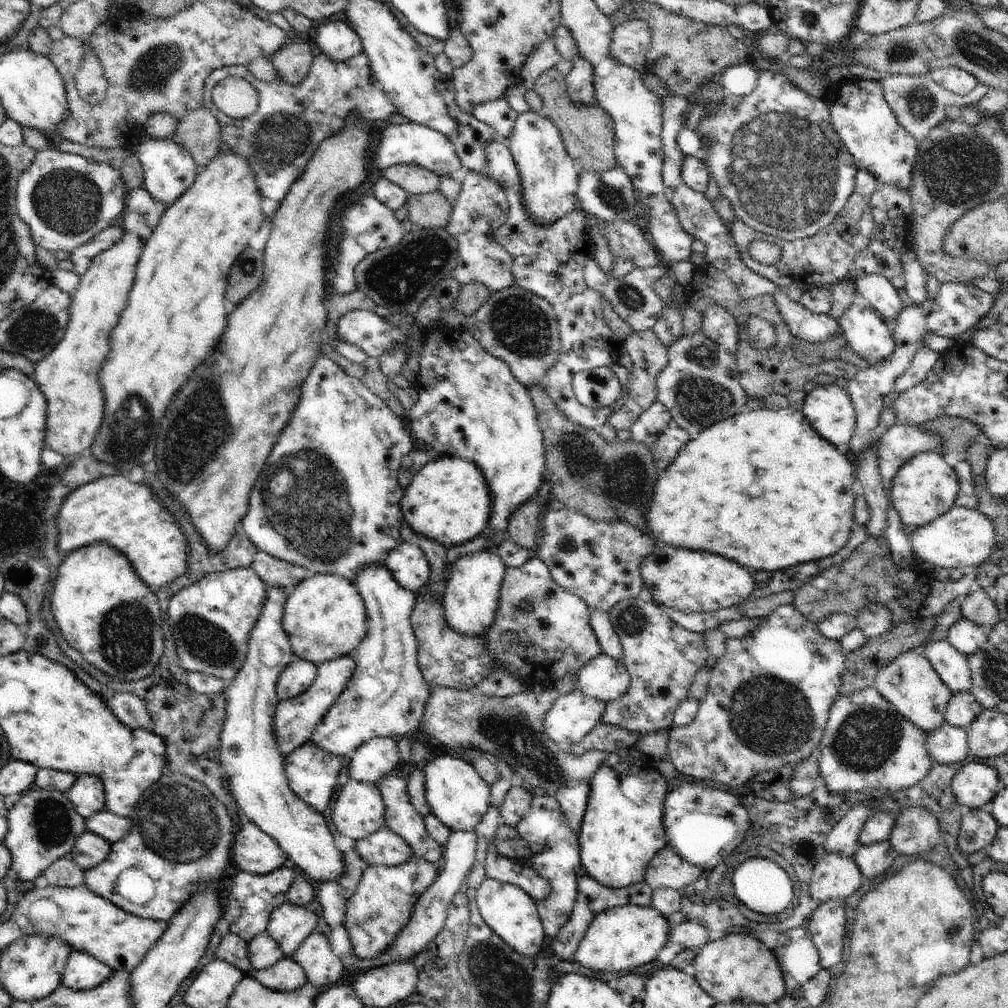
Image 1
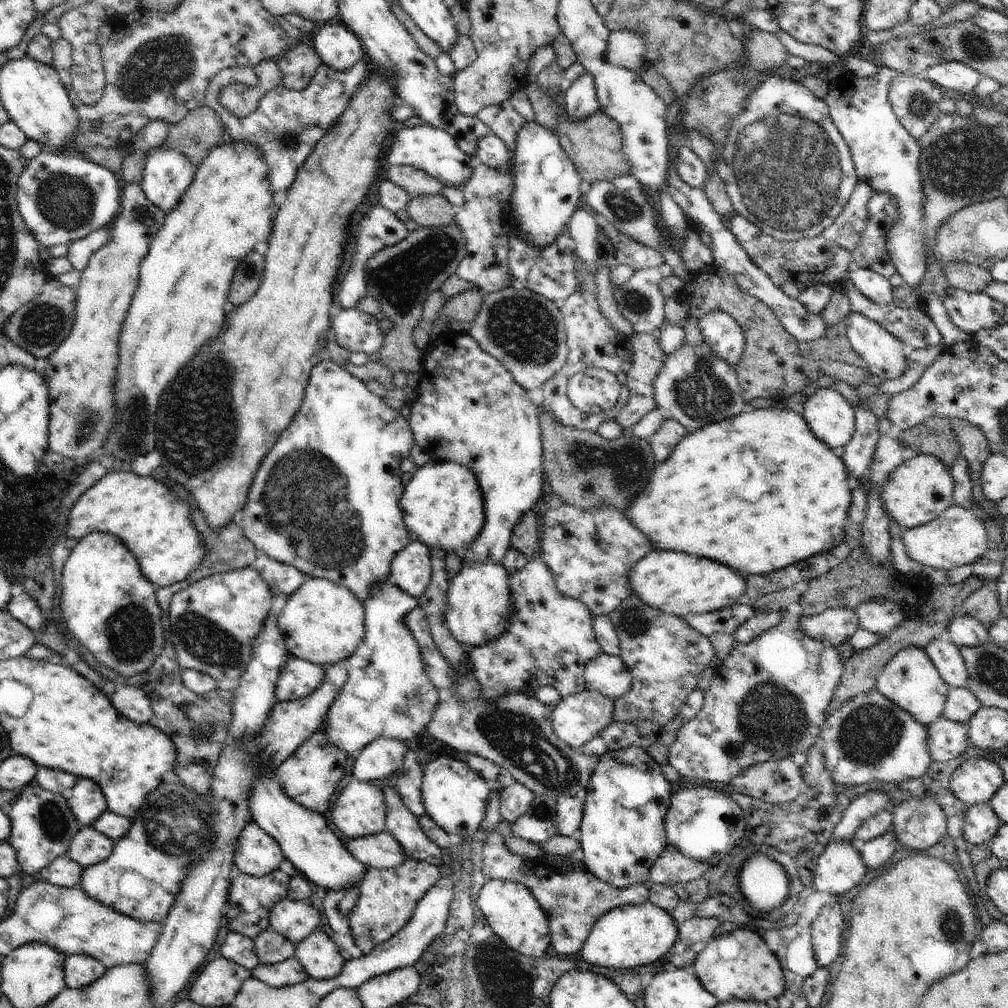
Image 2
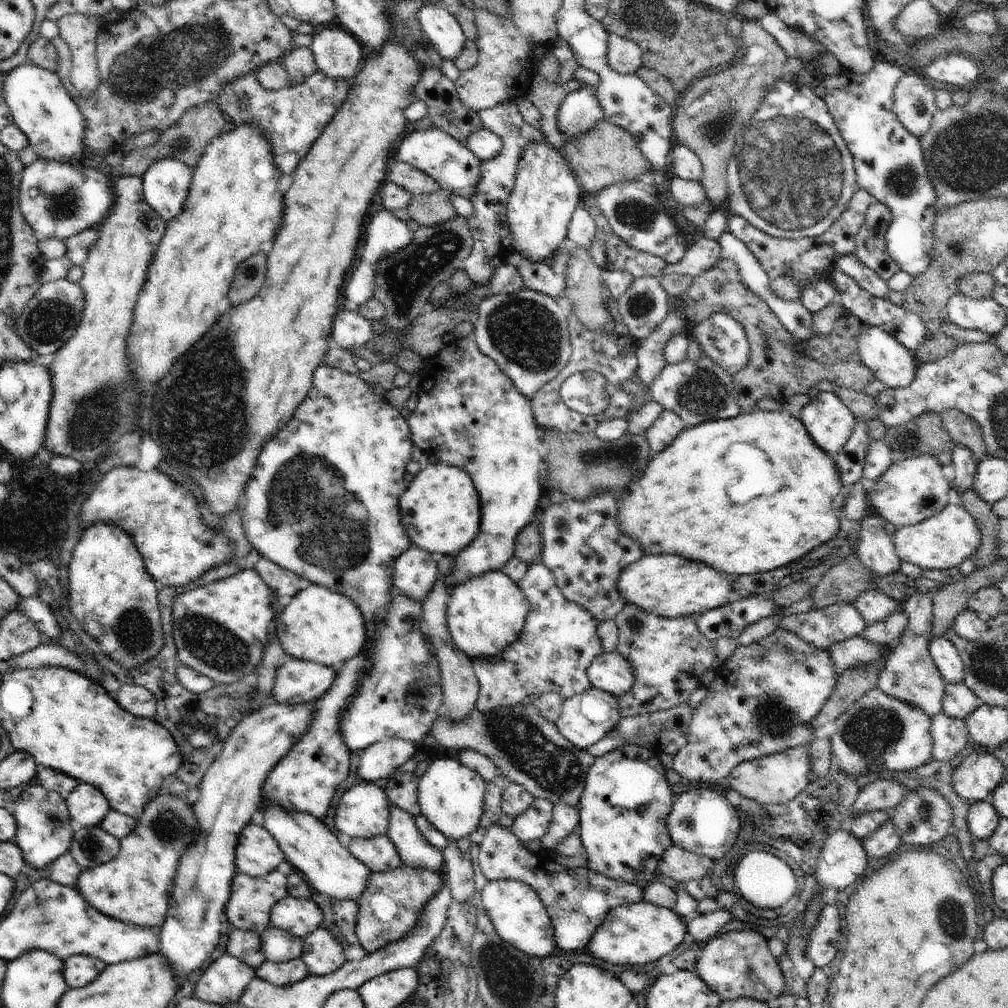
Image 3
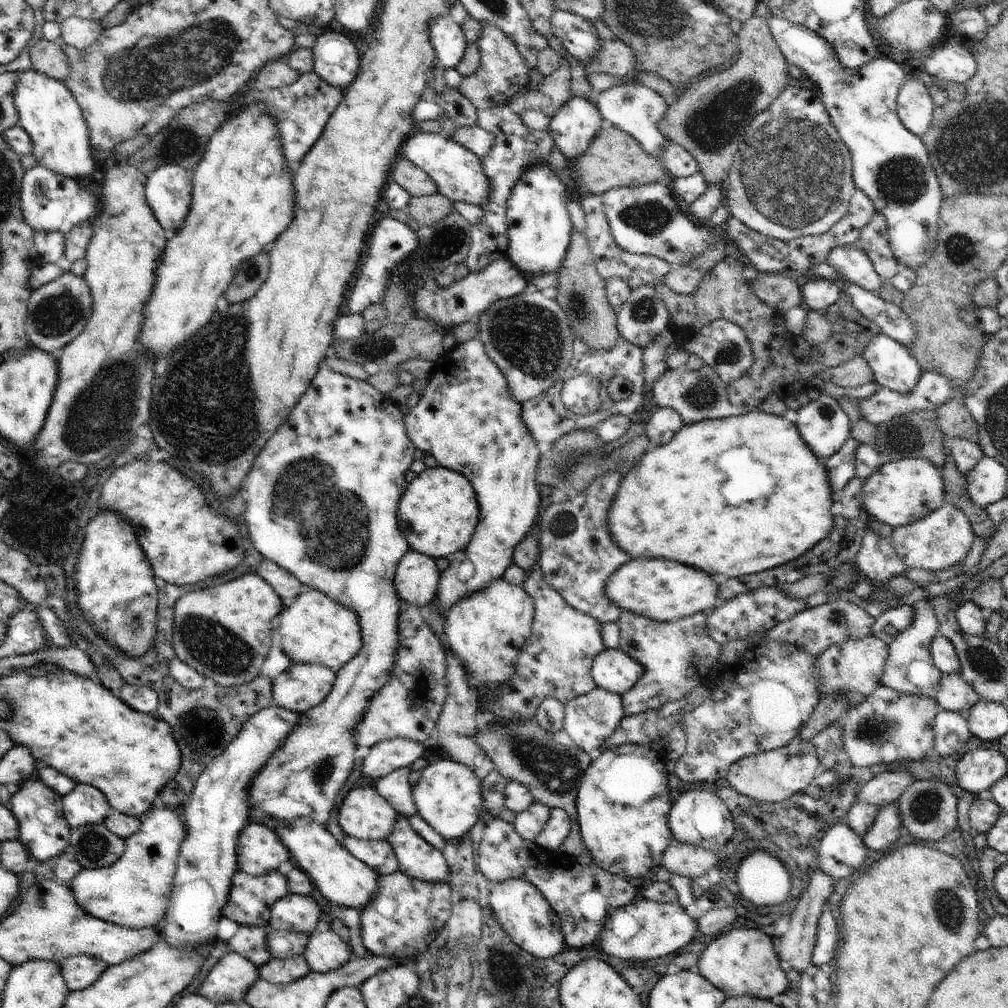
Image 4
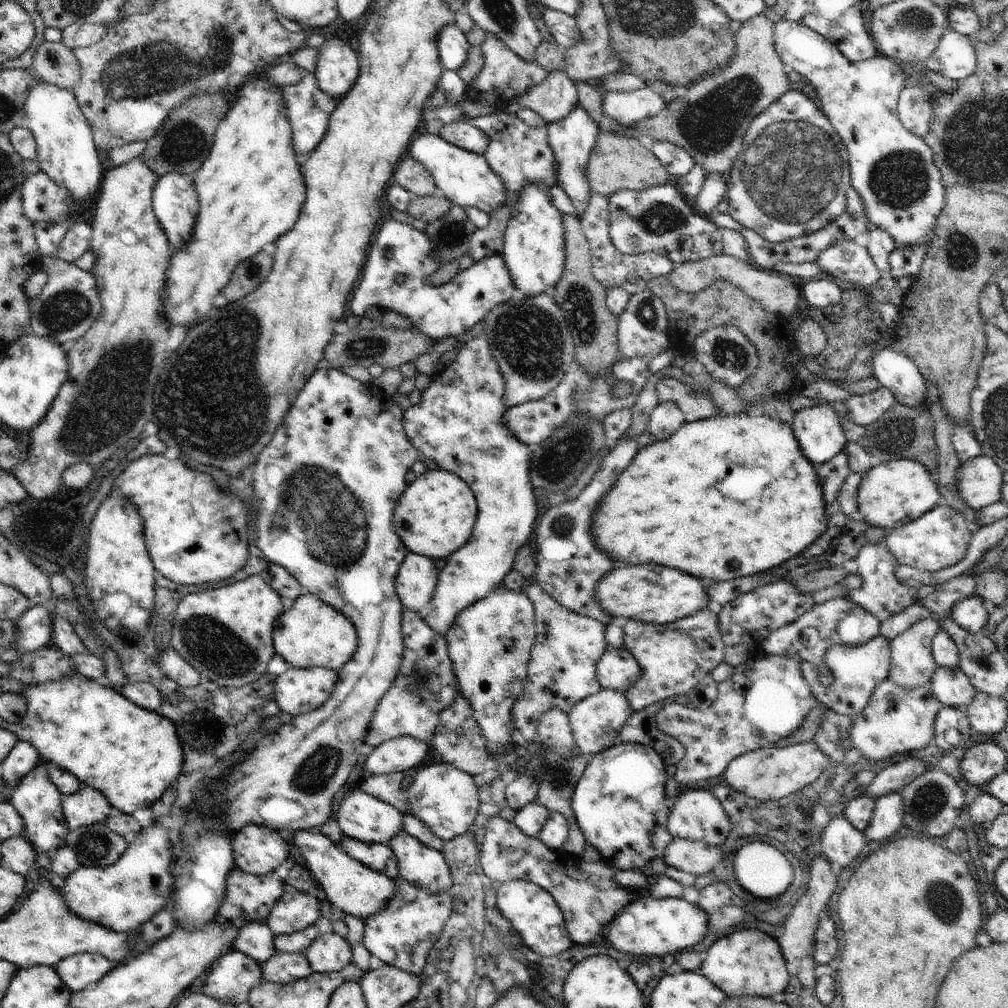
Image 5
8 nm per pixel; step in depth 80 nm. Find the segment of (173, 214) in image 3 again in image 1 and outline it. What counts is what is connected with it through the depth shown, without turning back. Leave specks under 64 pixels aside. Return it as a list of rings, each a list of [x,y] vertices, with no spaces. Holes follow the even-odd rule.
[[[145,136],[131,148],[132,154],[136,155],[143,166],[143,186],[154,200],[164,203],[168,208],[174,204],[186,192],[200,173],[192,155],[179,144],[170,139],[146,139]]]

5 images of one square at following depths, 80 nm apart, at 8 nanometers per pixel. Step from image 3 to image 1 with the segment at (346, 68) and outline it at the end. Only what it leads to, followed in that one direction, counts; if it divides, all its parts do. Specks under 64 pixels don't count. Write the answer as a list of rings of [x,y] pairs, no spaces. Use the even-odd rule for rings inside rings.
[[[342,18],[320,23],[315,41],[322,54],[337,63],[346,62],[363,50],[358,33]]]

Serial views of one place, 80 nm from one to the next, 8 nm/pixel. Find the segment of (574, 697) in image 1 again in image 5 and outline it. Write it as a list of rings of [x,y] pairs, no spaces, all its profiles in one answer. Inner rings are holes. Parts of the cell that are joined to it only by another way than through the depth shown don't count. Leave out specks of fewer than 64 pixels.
[[[602,688],[596,694],[581,700],[568,714],[576,746],[584,756],[591,757],[604,752],[616,743],[617,736],[632,713],[625,692]]]

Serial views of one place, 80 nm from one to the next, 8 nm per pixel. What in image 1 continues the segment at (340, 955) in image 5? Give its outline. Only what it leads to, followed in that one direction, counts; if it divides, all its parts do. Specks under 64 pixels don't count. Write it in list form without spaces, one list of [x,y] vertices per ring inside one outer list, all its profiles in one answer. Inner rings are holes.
[[[313,932],[290,955],[304,969],[307,980],[319,989],[332,987],[344,979],[344,965],[330,947],[328,936]]]

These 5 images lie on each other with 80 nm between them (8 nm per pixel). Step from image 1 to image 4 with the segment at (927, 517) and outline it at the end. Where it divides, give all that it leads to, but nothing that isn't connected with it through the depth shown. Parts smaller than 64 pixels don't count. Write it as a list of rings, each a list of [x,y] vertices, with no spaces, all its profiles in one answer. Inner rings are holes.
[[[906,457],[889,463],[884,460],[884,464],[874,473],[865,479],[861,490],[863,500],[864,515],[869,520],[880,520],[890,526],[901,527],[907,524],[914,524],[917,520],[928,516],[937,508],[944,504],[945,490],[943,476],[939,466],[934,466],[927,458]]]

